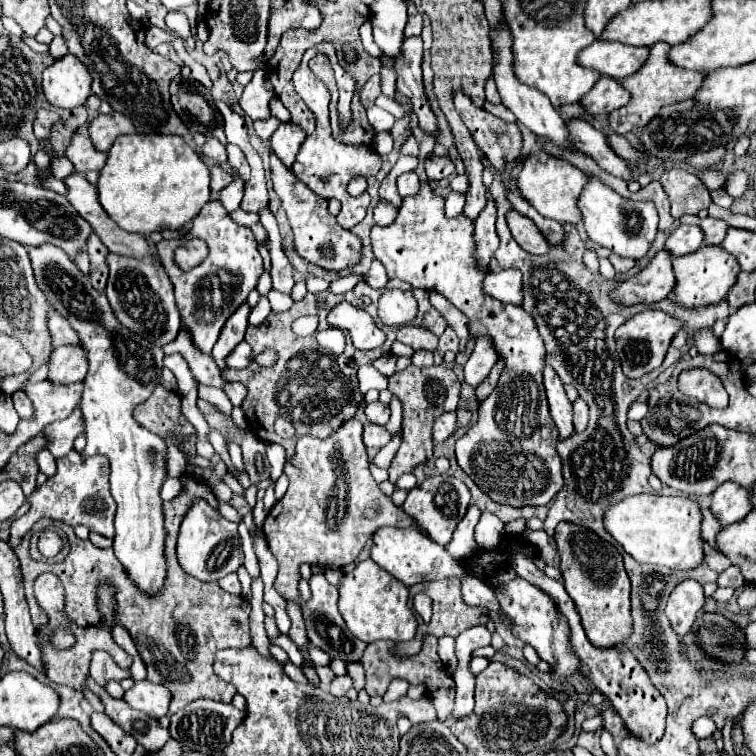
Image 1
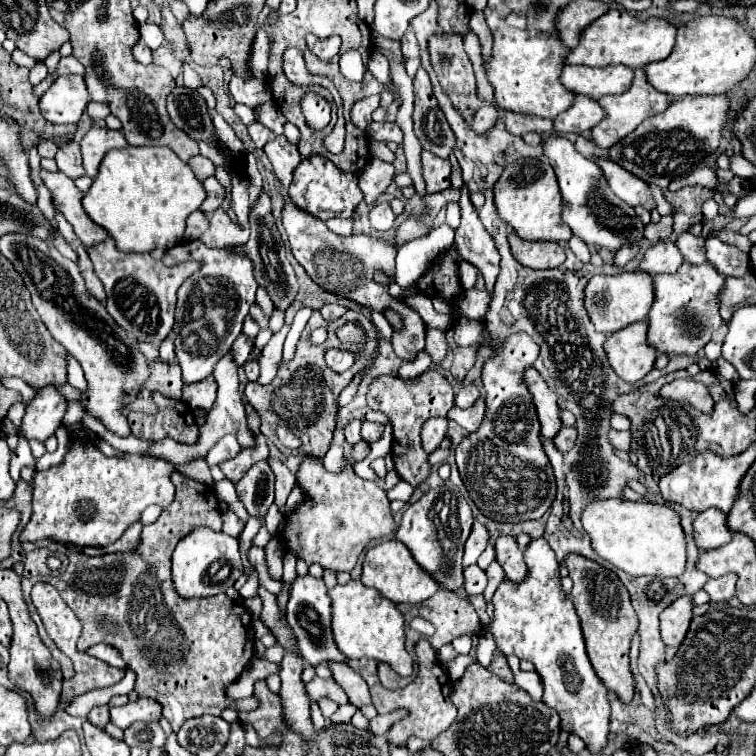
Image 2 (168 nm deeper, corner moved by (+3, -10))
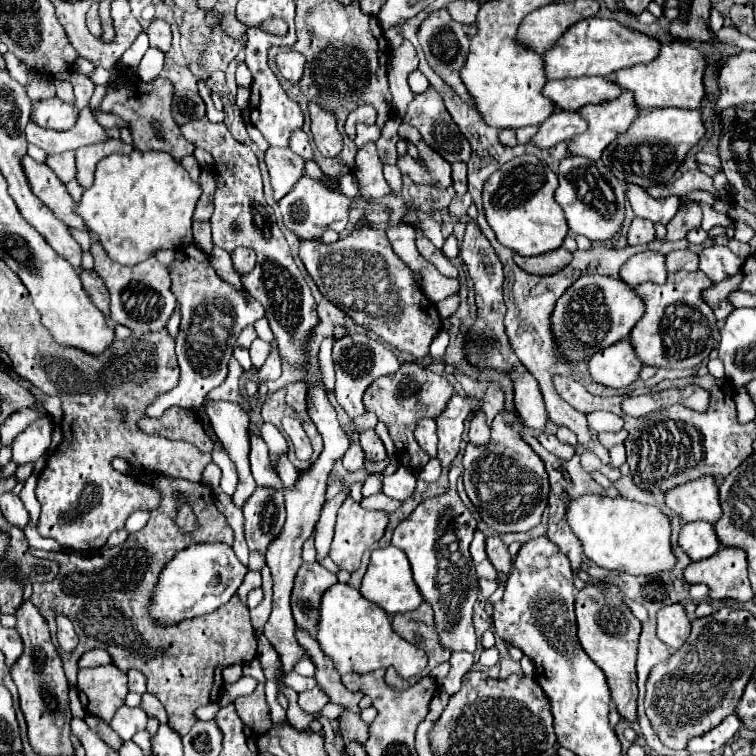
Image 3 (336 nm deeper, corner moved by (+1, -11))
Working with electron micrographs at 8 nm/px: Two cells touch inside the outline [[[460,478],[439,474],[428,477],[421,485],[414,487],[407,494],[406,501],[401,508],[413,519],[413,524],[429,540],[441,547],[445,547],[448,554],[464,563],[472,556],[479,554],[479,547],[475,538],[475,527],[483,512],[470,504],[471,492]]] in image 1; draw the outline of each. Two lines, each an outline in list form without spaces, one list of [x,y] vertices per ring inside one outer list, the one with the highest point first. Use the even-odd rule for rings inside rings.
[[[446,474],[428,477],[419,487],[416,486],[409,491],[401,508],[412,517],[414,526],[426,534],[429,540],[445,547],[449,540],[452,540],[461,518],[468,512],[471,492],[466,486],[460,478],[449,477]]]
[[[469,504],[468,512],[461,518],[454,530],[452,540],[445,545],[448,554],[464,563],[472,556],[479,554],[479,547],[475,538],[475,527],[483,512],[476,505]]]

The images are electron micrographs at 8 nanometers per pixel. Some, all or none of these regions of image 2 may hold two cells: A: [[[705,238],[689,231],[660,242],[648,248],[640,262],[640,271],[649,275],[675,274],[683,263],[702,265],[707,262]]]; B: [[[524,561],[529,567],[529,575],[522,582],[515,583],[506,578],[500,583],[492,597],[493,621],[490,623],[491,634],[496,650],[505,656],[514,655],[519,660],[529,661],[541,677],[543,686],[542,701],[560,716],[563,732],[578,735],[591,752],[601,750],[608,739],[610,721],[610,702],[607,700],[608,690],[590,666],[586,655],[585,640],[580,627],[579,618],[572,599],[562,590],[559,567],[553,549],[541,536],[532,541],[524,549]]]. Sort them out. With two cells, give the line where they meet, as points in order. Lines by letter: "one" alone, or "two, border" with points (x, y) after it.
A: two, border (673, 238), (678, 250), (685, 262)
B: one

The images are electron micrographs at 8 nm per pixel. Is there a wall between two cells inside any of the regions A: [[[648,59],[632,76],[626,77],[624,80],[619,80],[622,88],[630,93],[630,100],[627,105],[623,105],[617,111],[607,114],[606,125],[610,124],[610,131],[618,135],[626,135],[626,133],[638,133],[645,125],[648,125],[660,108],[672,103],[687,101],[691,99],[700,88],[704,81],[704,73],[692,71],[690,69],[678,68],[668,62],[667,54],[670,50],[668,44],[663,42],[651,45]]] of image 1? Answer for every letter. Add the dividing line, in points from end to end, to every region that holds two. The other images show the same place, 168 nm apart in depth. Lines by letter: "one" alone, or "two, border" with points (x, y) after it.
A: one

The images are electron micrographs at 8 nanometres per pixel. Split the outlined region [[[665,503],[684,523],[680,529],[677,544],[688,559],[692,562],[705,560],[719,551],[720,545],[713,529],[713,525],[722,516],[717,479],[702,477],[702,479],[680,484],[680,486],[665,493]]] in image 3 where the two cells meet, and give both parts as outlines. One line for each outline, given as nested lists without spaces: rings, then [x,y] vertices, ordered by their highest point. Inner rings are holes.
[[[702,477],[665,493],[665,503],[683,523],[707,522],[714,525],[722,516],[717,479]]]
[[[702,521],[684,523],[680,530],[677,544],[692,562],[705,560],[719,551],[720,545],[712,524]]]

